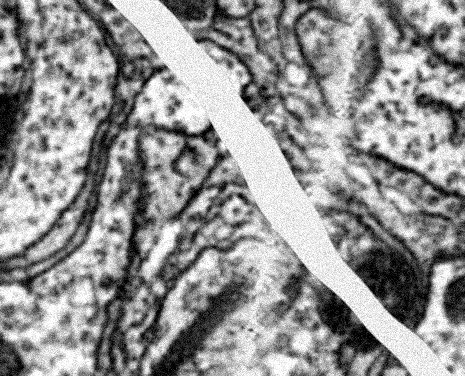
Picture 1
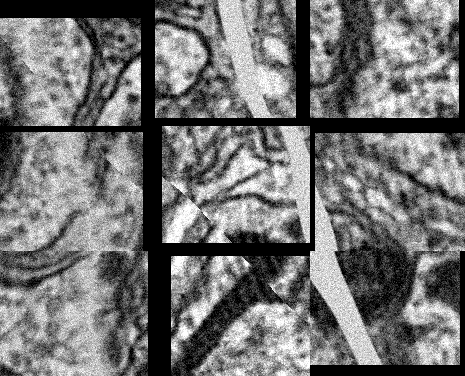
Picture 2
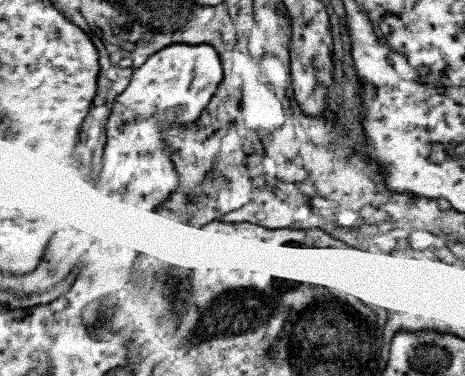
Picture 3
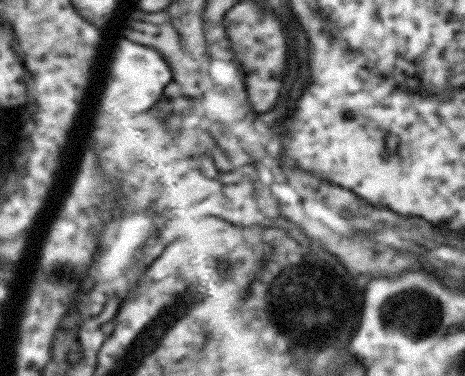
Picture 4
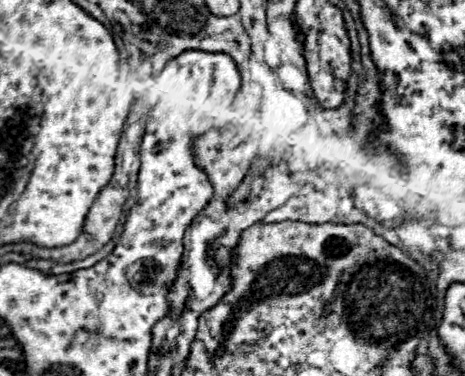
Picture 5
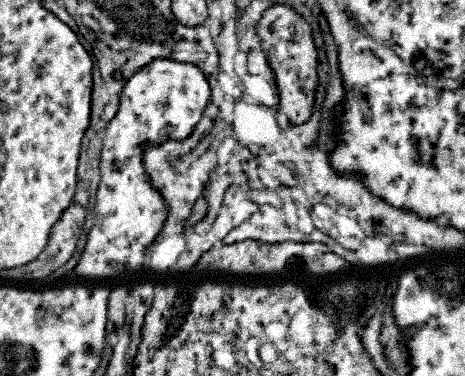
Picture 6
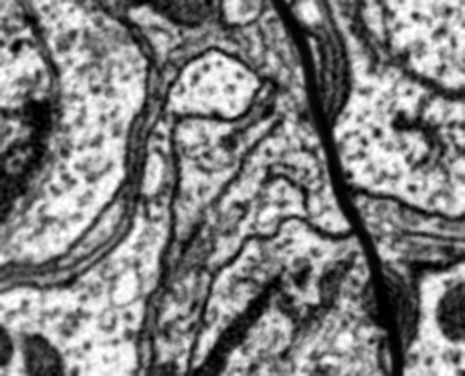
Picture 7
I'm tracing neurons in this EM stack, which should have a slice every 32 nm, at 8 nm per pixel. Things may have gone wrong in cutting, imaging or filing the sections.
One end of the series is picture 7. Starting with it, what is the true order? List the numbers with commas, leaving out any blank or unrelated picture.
7, 1, 4, 2, 6, 5, 3

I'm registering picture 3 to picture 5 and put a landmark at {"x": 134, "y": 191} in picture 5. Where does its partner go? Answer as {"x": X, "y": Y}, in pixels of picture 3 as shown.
{"x": 96, "y": 168}

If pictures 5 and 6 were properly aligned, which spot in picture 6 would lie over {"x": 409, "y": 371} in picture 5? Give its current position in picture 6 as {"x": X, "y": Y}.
{"x": 367, "y": 346}

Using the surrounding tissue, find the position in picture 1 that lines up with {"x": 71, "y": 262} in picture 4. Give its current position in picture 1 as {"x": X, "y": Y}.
{"x": 116, "y": 270}

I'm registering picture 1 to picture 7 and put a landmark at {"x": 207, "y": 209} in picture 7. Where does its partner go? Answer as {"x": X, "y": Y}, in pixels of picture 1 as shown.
{"x": 165, "y": 220}

